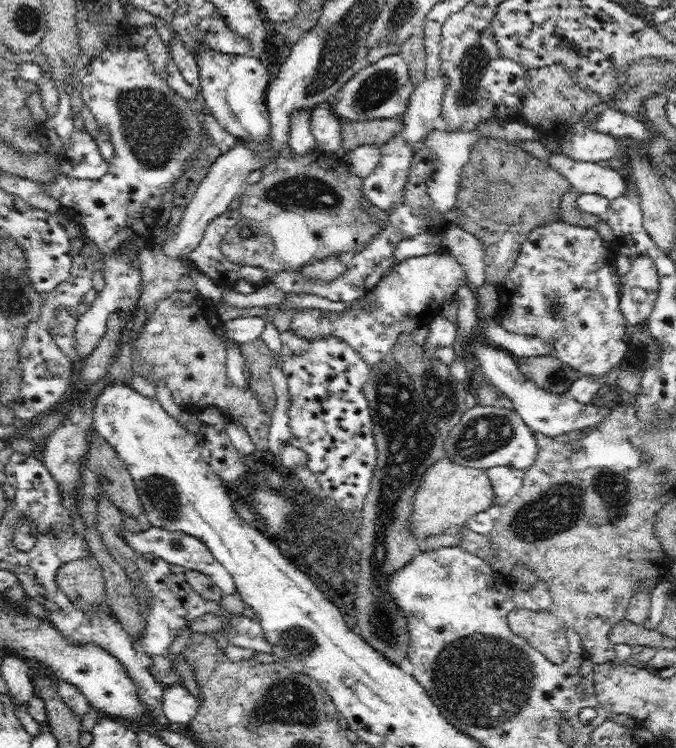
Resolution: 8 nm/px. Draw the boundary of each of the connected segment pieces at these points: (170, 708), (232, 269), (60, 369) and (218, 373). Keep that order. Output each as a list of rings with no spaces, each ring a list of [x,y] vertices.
[[[167,686],[162,702],[164,721],[175,728],[187,728],[192,718],[198,714],[200,704],[184,686]]]
[[[239,209],[226,210],[224,214],[214,218],[208,224],[202,242],[190,255],[193,266],[223,288],[234,289],[238,280],[242,280],[242,278],[248,280],[250,284],[254,283],[257,287],[268,282],[266,270],[262,270],[258,266],[240,266],[232,263],[222,254],[220,240],[224,238],[228,230],[237,226],[240,220]]]
[[[32,322],[28,326],[24,343],[20,348],[19,359],[22,375],[19,396],[15,400],[14,406],[19,417],[30,420],[38,416],[40,412],[53,408],[59,402],[76,372],[74,364],[65,358],[63,351],[52,341],[49,330],[42,330],[36,322]]]
[[[198,290],[192,292],[176,291],[168,298],[163,298],[156,303],[152,314],[147,318],[144,328],[131,343],[132,370],[146,378],[152,385],[163,382],[170,390],[171,396],[177,405],[182,408],[186,404],[195,404],[202,408],[208,406],[218,407],[230,419],[240,420],[248,431],[251,441],[259,451],[267,449],[269,426],[271,417],[266,414],[256,395],[248,388],[238,388],[228,380],[225,364],[227,361],[228,339],[225,334],[224,323],[216,313],[210,301],[203,297]]]

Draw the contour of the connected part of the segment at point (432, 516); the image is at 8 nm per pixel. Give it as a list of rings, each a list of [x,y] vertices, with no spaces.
[[[446,456],[438,459],[420,480],[413,498],[409,530],[415,536],[433,536],[454,531],[466,525],[466,521],[478,512],[493,506],[495,492],[484,469],[454,464]]]

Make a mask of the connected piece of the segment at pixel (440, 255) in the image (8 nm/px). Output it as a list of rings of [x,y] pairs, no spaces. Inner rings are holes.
[[[446,249],[408,258],[395,266],[365,294],[365,298],[373,300],[373,309],[362,309],[360,305],[352,305],[340,311],[340,314],[322,314],[320,309],[299,310],[291,319],[290,329],[294,334],[306,339],[340,339],[351,346],[371,369],[390,354],[400,334],[411,333],[415,328],[428,326],[432,319],[440,315],[446,298],[454,297],[462,284],[467,284],[464,268]]]

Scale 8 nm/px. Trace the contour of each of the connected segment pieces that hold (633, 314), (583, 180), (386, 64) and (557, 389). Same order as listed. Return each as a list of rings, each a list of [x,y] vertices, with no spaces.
[[[648,256],[632,259],[630,272],[622,278],[619,300],[628,325],[647,320],[658,294],[659,280],[655,263]]]
[[[554,153],[548,157],[547,163],[579,194],[600,194],[609,202],[625,196],[628,187],[622,173],[610,167],[599,166],[598,163],[577,161],[562,153]]]
[[[400,54],[383,56],[378,62],[365,66],[341,88],[334,102],[329,104],[338,117],[364,122],[370,119],[400,117],[409,104],[414,83],[410,79],[410,67]]]
[[[556,355],[515,358],[520,374],[546,392],[562,394],[581,374]]]

